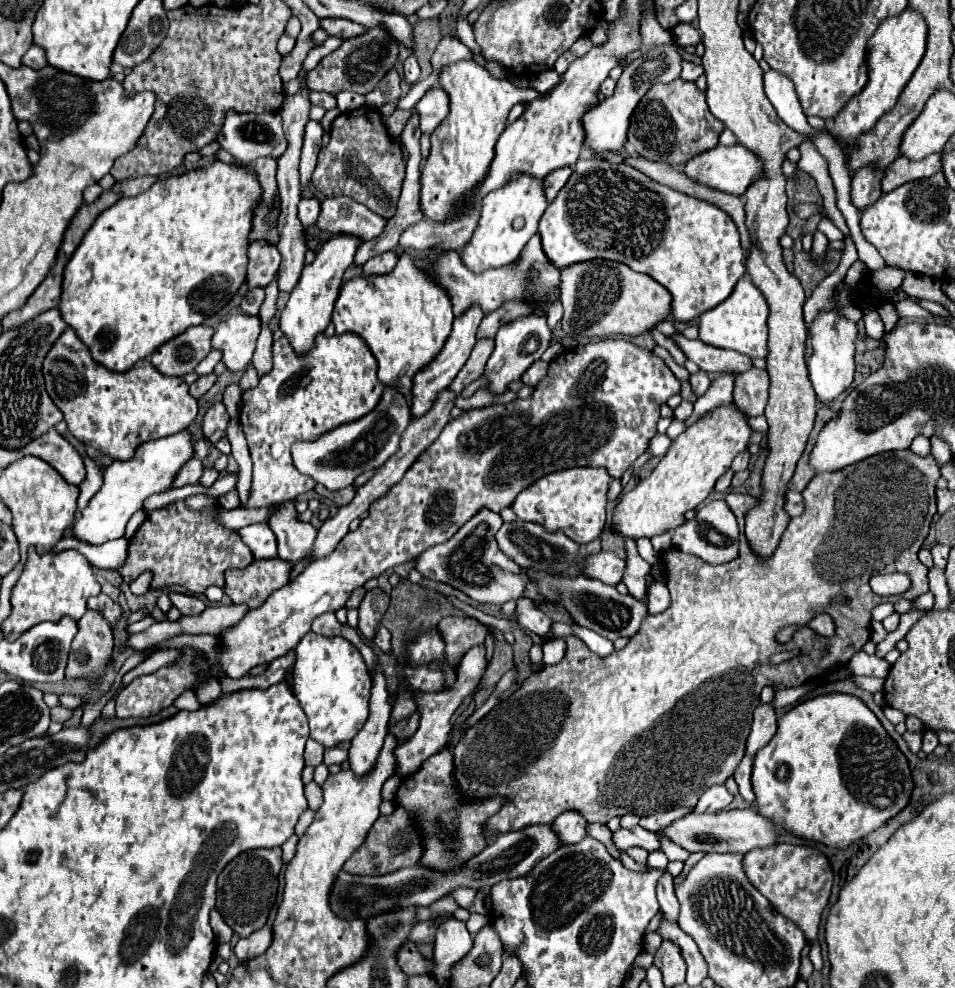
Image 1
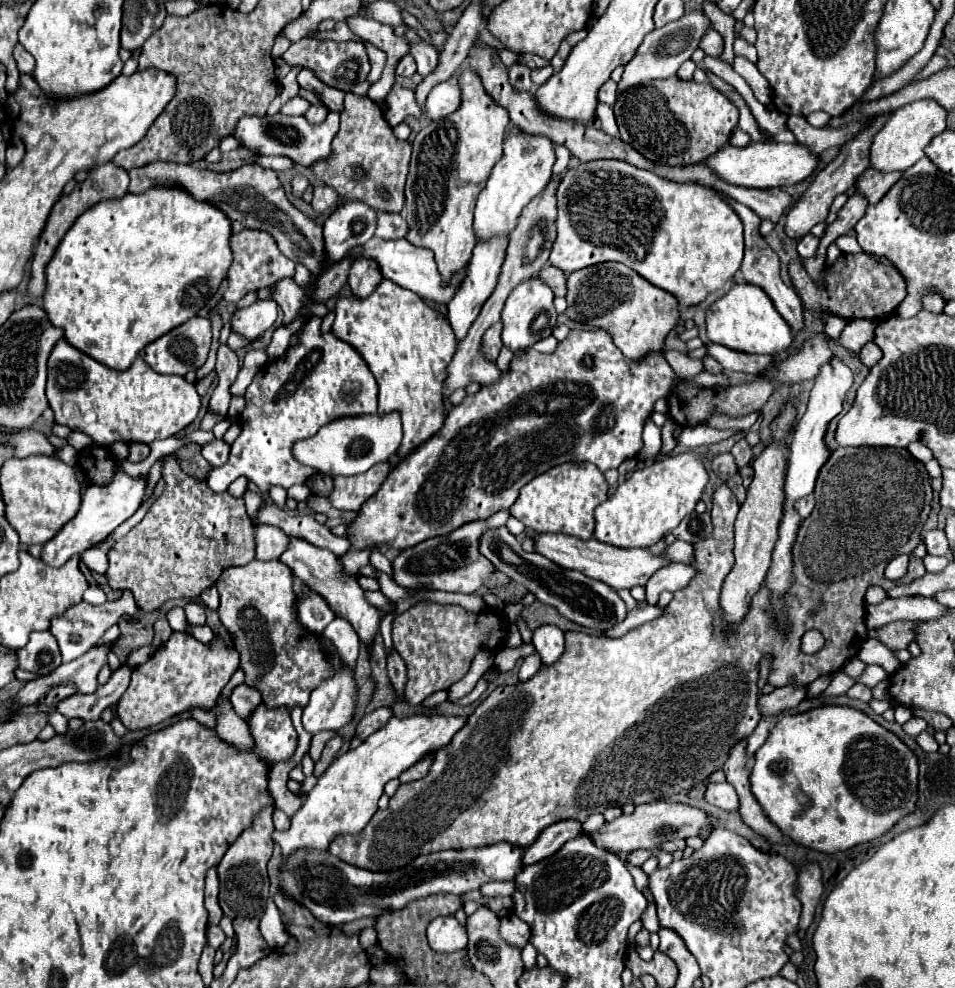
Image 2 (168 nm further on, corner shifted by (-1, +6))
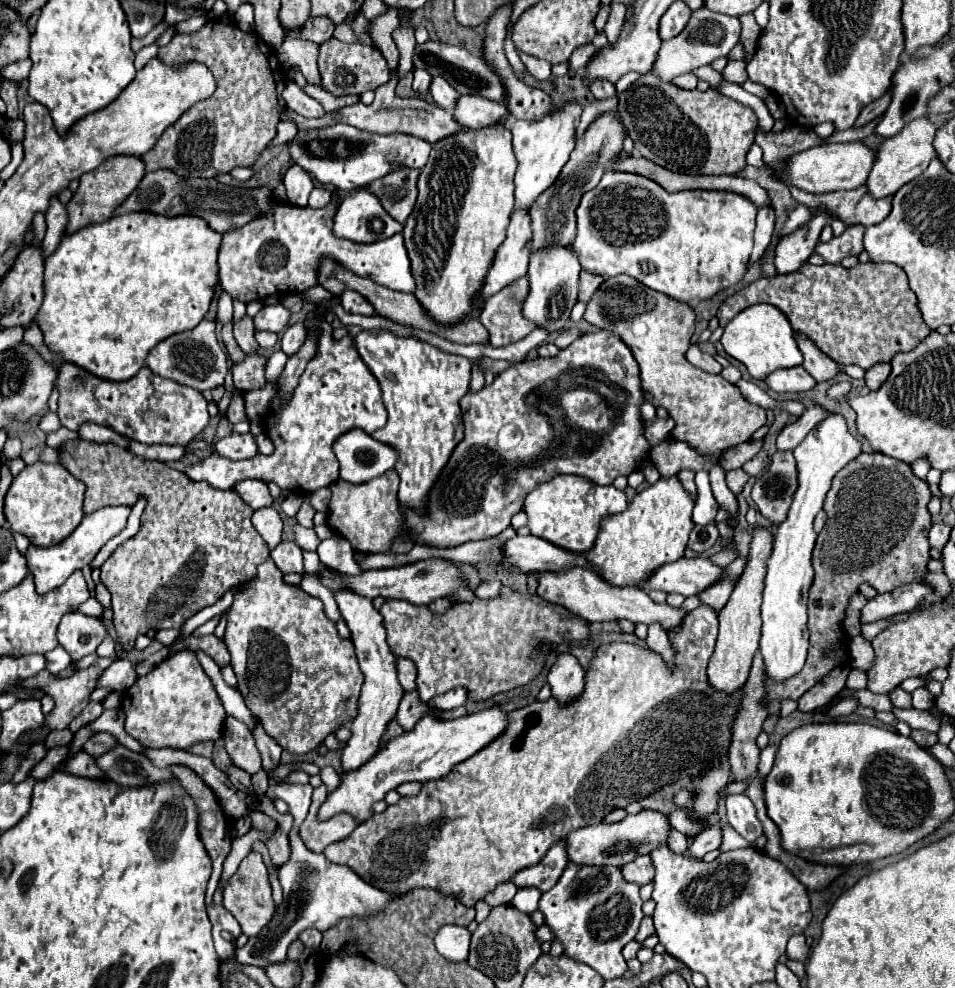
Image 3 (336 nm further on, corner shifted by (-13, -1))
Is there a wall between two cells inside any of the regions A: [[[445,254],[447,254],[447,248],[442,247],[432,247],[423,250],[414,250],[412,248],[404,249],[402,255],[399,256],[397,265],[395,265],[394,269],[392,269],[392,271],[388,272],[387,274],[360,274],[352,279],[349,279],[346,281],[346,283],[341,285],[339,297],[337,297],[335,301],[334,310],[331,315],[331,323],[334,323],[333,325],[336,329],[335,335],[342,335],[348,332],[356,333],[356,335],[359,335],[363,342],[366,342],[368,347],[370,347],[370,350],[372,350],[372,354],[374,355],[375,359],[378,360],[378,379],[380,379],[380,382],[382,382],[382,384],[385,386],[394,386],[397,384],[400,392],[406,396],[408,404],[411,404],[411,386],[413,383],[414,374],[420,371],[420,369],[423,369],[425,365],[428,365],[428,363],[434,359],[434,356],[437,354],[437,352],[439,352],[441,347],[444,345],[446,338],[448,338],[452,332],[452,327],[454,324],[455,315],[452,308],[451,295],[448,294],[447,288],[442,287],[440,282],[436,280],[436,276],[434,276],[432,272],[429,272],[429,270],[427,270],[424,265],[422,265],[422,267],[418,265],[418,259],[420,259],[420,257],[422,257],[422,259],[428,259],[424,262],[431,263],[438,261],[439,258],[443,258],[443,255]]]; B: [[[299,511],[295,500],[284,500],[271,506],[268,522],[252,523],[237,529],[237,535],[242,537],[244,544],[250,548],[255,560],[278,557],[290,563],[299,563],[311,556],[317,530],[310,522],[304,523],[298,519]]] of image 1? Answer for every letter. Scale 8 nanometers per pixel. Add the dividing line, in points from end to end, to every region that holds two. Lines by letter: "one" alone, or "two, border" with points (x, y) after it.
A: one
B: two, border (267, 522), (266, 524), (275, 536), (278, 556)

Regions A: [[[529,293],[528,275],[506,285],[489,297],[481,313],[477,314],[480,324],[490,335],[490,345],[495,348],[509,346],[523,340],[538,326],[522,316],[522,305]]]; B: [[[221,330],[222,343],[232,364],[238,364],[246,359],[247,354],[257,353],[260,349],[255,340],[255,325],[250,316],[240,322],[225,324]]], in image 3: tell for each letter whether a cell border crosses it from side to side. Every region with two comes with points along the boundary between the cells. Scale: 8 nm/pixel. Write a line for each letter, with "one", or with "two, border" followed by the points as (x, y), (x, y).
A: one
B: two, border (234, 323), (232, 328), (234, 339), (246, 354)

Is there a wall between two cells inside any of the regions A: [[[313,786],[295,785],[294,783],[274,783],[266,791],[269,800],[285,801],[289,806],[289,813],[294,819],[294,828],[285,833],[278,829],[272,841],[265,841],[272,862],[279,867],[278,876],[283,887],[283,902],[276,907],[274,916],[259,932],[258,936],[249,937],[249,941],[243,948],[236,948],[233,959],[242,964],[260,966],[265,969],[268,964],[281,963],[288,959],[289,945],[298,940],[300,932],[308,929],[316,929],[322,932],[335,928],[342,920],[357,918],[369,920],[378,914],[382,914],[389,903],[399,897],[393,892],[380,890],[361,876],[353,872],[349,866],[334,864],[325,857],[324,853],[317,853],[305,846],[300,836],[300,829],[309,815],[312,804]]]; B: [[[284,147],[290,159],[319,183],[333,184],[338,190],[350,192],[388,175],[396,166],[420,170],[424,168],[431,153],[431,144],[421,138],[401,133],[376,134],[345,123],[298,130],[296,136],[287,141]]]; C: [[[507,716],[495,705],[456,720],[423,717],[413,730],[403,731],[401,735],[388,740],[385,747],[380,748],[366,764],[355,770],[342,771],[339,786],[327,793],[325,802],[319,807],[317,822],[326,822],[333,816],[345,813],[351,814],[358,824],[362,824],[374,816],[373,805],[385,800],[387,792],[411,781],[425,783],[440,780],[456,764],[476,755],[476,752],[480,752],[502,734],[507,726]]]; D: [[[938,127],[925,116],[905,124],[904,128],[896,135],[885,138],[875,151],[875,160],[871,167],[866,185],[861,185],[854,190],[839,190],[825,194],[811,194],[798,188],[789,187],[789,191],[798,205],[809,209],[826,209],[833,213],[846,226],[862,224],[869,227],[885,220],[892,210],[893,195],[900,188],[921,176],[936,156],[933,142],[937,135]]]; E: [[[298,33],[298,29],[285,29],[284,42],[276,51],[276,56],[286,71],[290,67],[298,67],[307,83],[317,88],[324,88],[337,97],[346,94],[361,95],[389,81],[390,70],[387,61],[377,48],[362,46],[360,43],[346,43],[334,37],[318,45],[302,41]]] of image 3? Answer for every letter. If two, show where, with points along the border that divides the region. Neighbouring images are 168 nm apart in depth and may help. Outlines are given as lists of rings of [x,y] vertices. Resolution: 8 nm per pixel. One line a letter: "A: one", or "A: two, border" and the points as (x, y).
A: two, border (287, 833), (289, 854), (279, 867)
B: one
C: one
D: two, border (866, 185), (867, 192), (876, 198), (889, 194), (892, 195)
E: two, border (319, 45), (317, 48), (316, 64), (323, 87)

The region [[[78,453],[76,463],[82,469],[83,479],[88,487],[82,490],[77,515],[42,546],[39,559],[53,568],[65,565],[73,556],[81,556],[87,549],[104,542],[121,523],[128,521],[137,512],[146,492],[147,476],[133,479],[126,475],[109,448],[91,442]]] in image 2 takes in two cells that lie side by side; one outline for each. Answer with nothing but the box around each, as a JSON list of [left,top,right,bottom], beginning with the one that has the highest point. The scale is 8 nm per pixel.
[[77,442,119,486],[39,466,147,568]]

